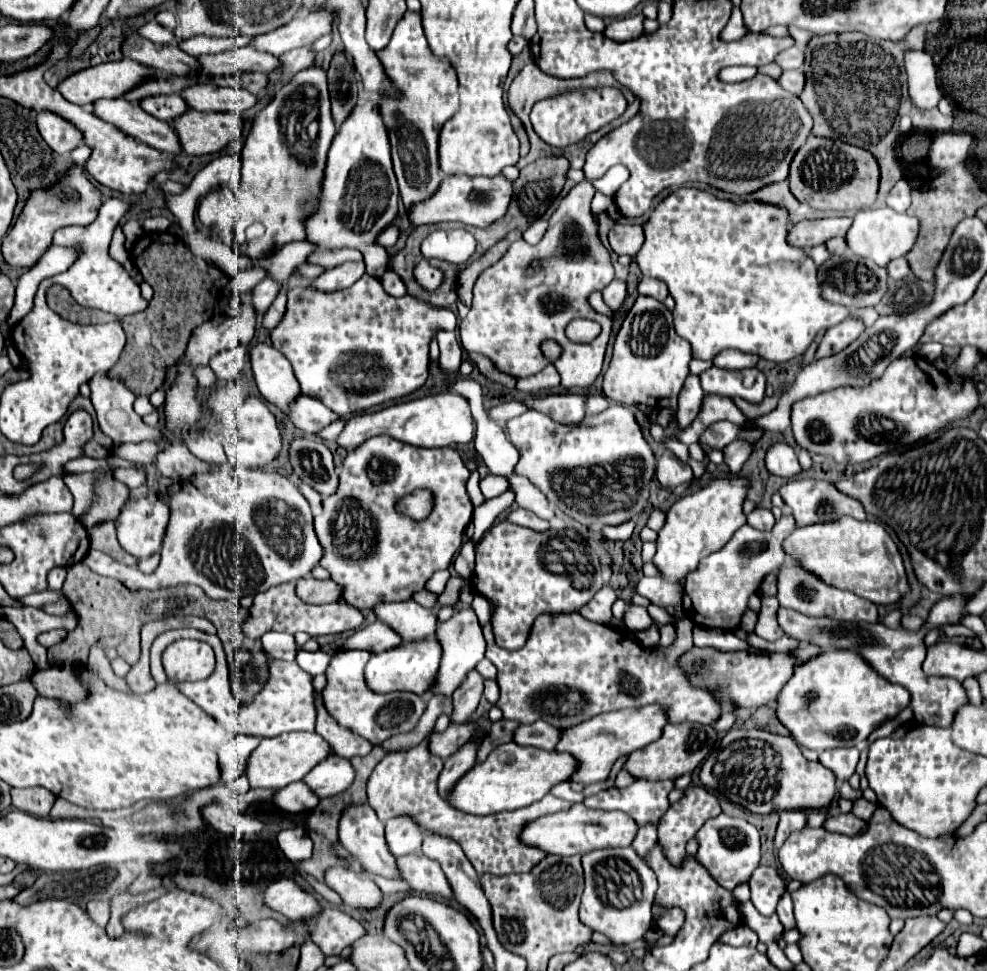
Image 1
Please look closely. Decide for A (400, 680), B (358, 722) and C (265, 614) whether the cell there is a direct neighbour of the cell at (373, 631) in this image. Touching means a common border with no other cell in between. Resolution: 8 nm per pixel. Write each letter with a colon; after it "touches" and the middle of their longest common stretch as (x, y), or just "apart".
A: touches (387, 649)
B: touches (355, 649)
C: touches (359, 627)

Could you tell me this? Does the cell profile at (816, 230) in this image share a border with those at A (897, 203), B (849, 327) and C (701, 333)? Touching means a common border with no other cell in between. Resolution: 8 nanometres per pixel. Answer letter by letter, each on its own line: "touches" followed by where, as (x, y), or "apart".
A: apart
B: apart
C: touches (789, 243)

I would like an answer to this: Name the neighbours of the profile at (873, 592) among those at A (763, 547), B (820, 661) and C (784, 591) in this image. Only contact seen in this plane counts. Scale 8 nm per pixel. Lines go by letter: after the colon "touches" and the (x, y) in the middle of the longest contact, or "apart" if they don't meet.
A: touches (783, 543)
B: apart
C: touches (830, 584)

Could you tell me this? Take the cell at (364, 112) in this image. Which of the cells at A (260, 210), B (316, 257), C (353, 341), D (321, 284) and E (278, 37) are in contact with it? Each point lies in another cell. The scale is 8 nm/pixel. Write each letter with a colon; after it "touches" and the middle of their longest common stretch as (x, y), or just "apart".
A: touches (318, 186)
B: touches (344, 247)
C: touches (373, 275)
D: touches (365, 265)
E: apart

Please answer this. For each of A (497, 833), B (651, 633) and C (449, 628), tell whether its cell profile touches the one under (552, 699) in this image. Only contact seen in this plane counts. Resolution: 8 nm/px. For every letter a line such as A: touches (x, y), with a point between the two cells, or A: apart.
A: apart
B: touches (640, 643)
C: touches (485, 641)

